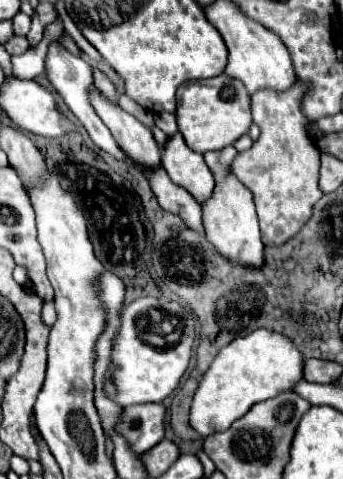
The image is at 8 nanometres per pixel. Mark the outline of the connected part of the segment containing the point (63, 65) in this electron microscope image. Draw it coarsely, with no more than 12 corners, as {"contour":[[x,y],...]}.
{"contour":[[59,43],[49,47],[45,73],[99,149],[125,161],[93,111],[93,71]]}

